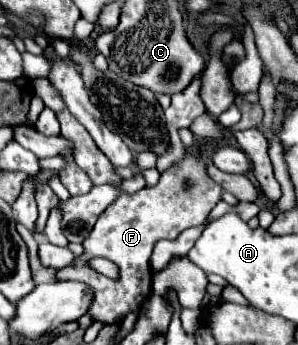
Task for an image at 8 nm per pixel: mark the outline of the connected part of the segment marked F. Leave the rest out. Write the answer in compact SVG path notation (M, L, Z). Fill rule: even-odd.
M204 142L198 150L186 150L182 162L172 166L160 176L160 182L154 188L142 188L136 194L120 192L120 196L98 216L98 222L90 236L84 240L84 256L76 258L70 266L58 272L60 280L78 280L88 284L94 290L94 302L90 312L94 320L104 324L120 322L120 316L126 312L138 310L140 302L150 294L150 254L158 240L174 240L186 228L204 224L210 210L218 204L222 188L206 174L204 156L212 156L218 144ZM186 178L194 182L194 186L186 186ZM94 256L102 256L118 264L120 280L110 280L92 268L88 268L88 260Z

